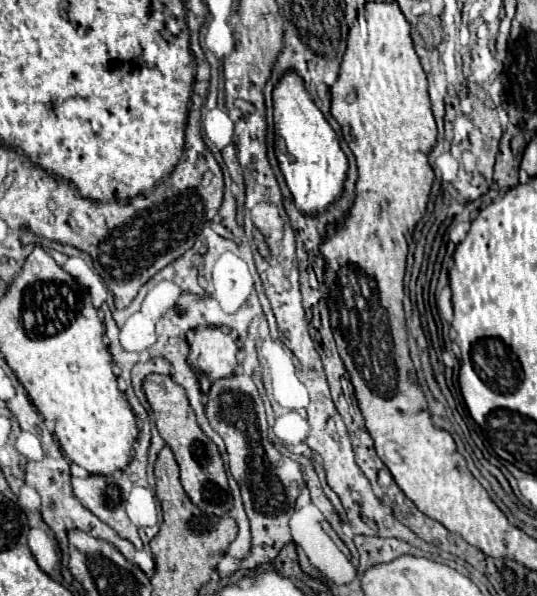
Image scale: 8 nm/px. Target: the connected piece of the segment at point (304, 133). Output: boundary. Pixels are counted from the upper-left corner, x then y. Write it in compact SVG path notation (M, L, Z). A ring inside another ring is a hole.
M287 70L273 88L273 116L277 136L285 142L285 150L277 154L277 160L297 208L305 214L323 212L343 190L347 158L339 148L337 134L315 106L311 94L307 94L303 78L295 70Z

